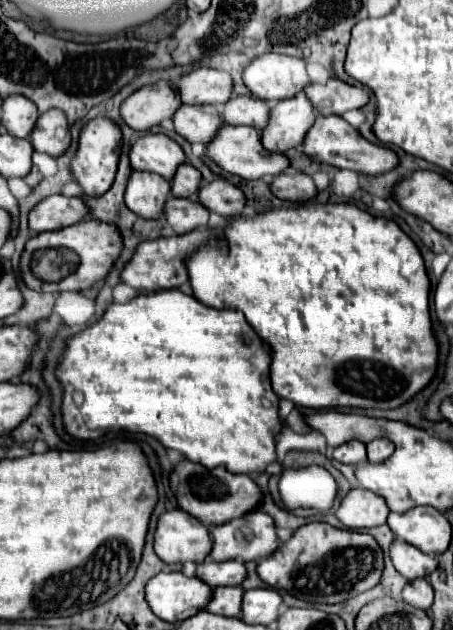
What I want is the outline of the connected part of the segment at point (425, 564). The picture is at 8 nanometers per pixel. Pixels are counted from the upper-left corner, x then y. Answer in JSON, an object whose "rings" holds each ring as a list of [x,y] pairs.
{"rings":[[[399,539],[391,541],[389,557],[391,557],[393,567],[409,581],[413,581],[415,577],[427,577],[437,565],[435,557],[431,557],[431,555],[419,551],[417,547],[403,543]]]}

